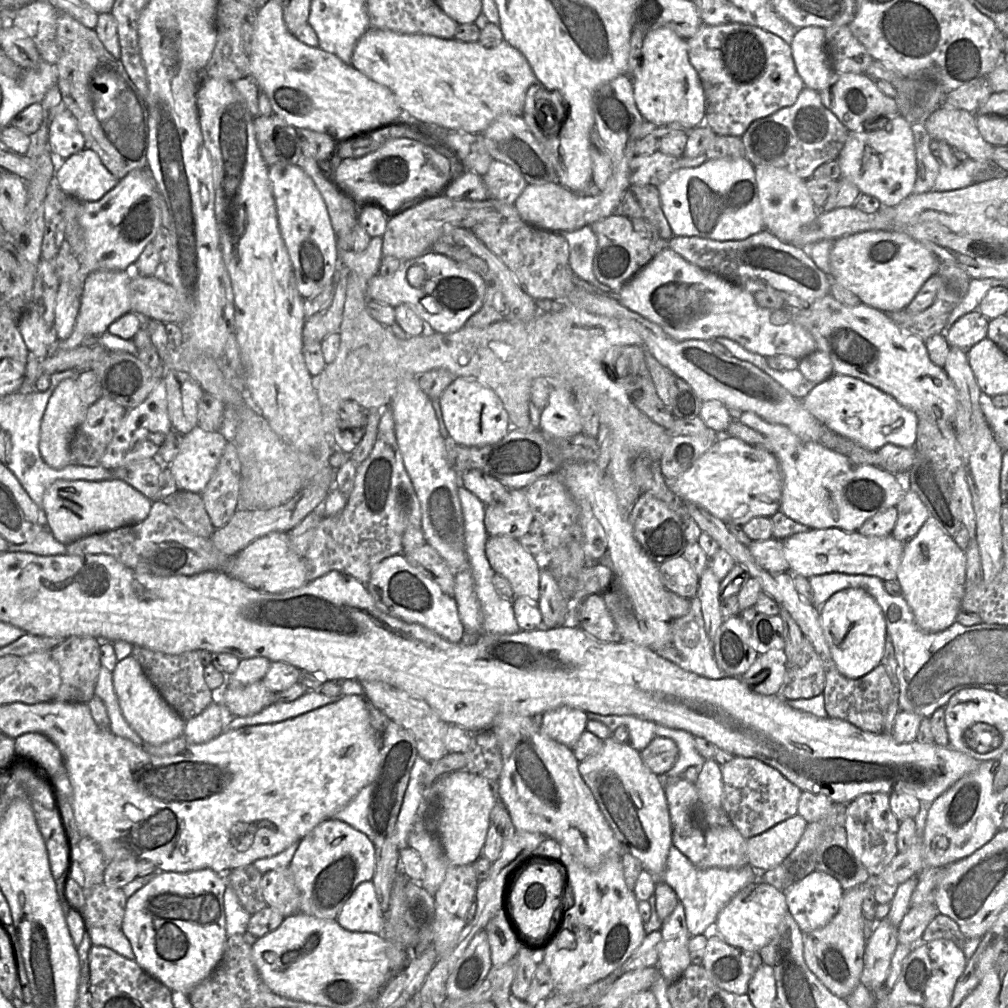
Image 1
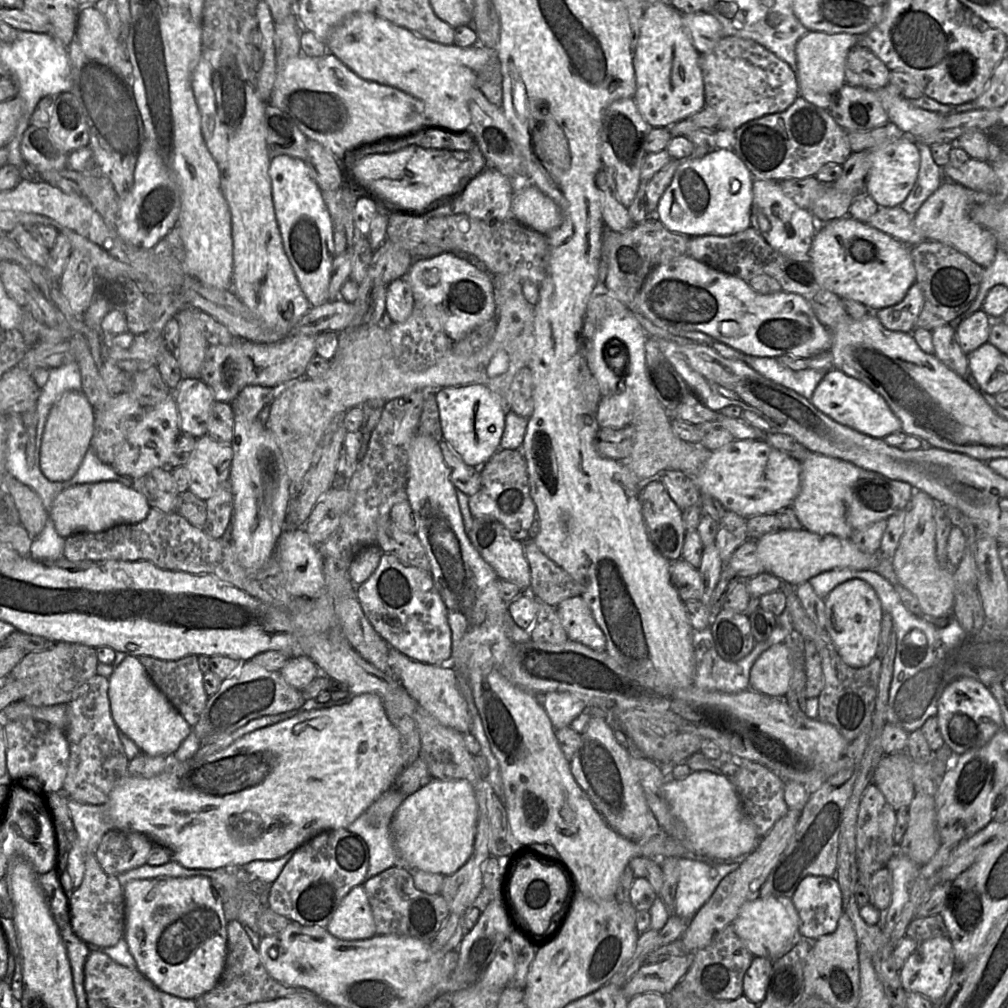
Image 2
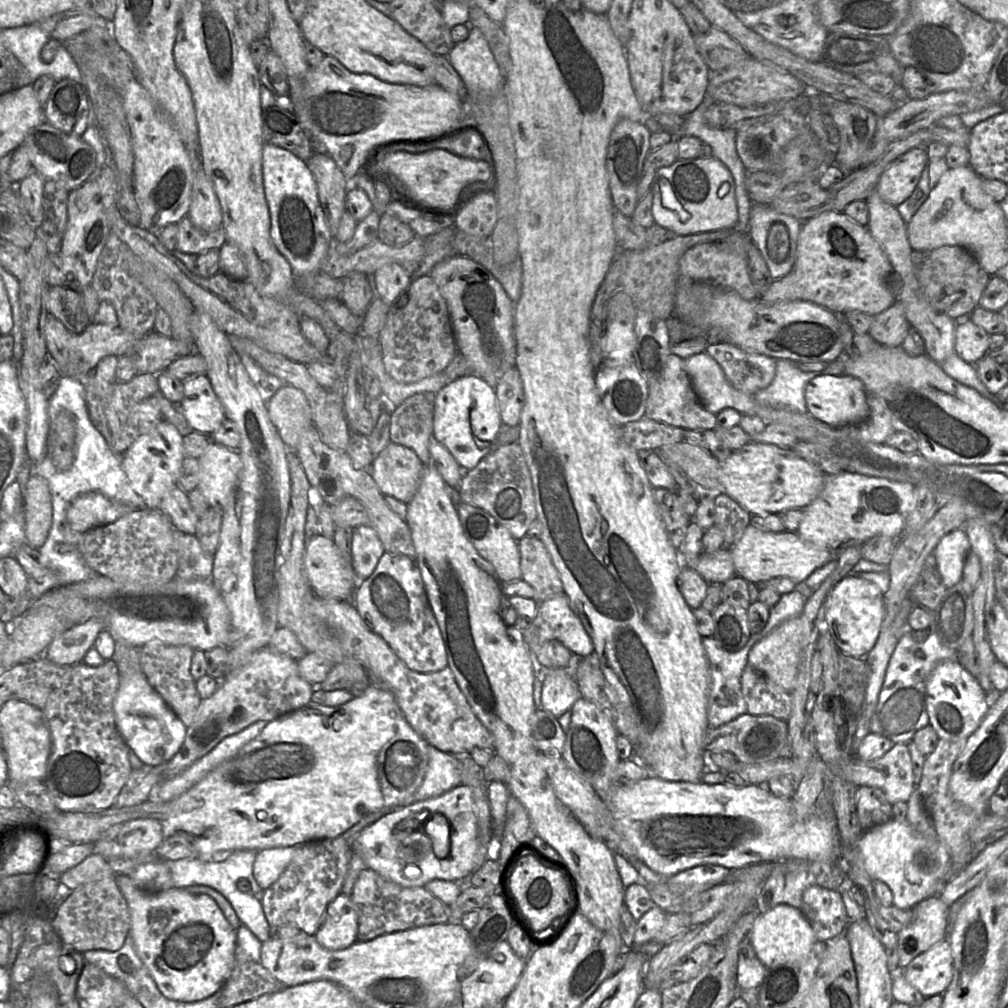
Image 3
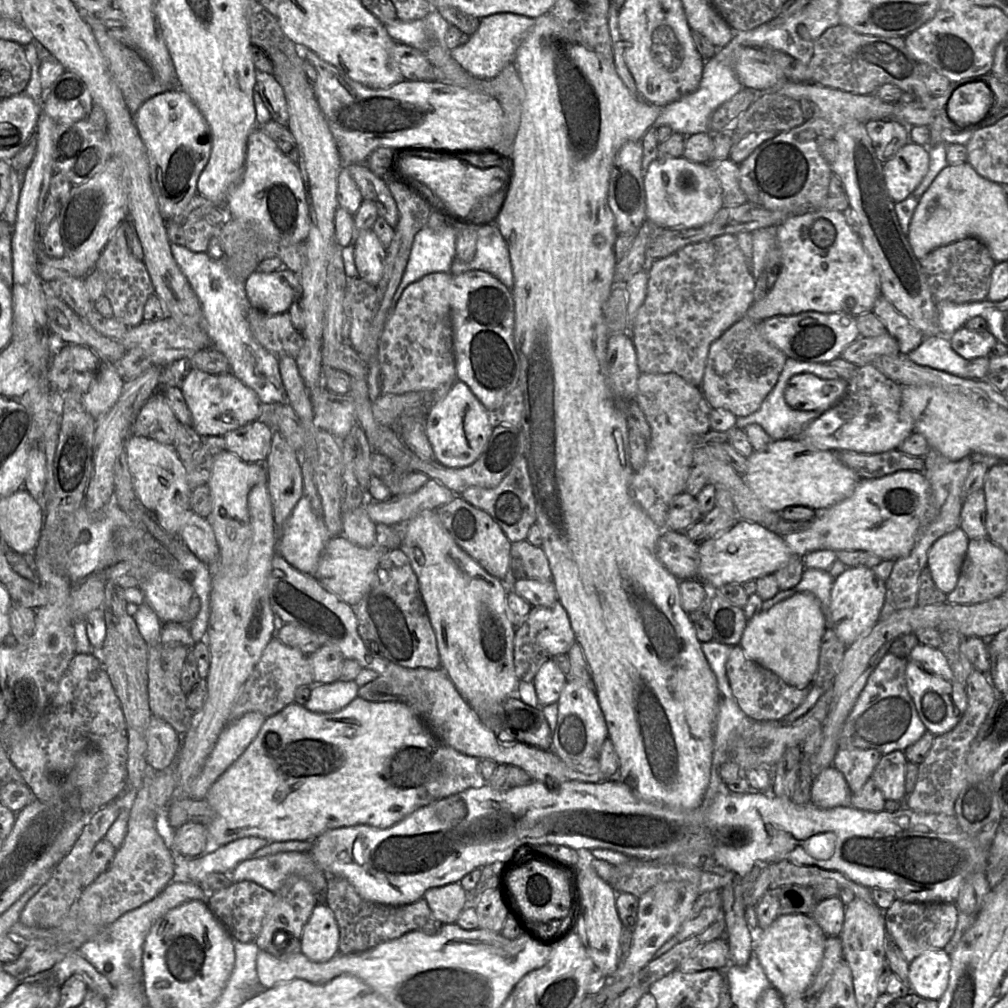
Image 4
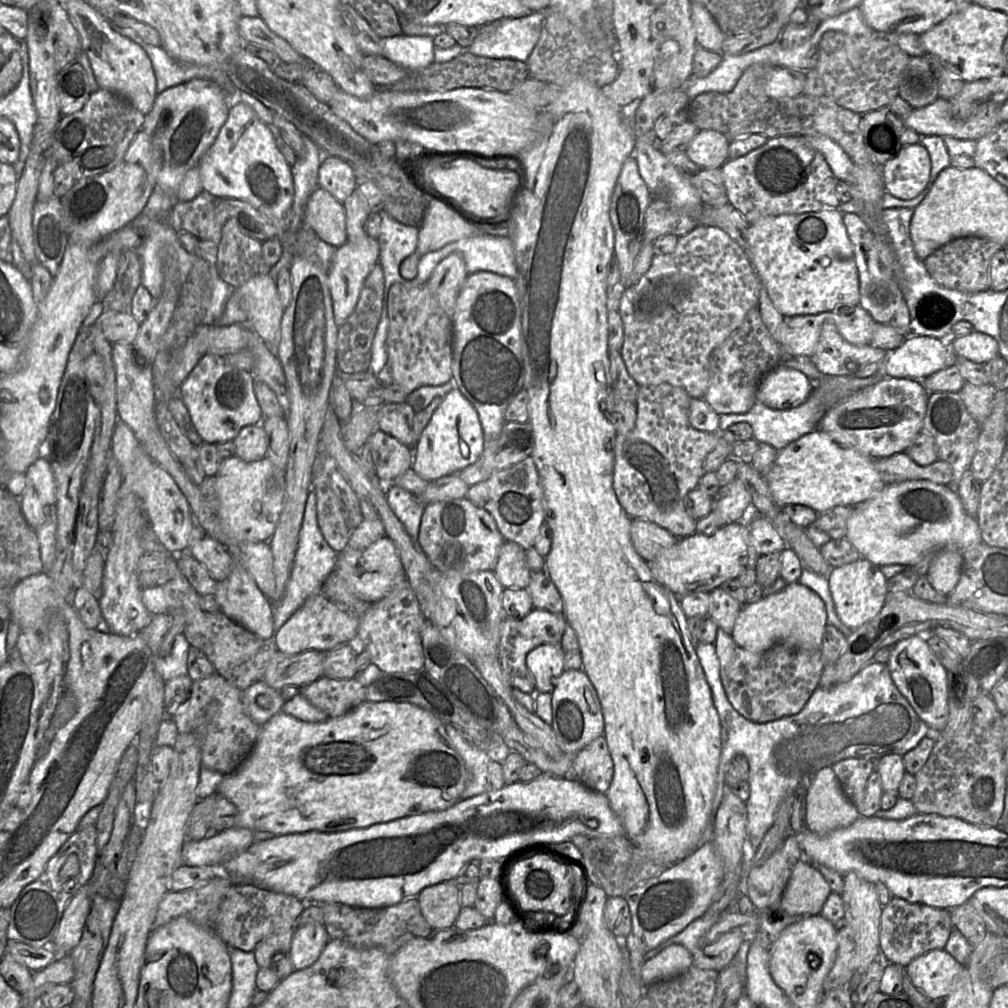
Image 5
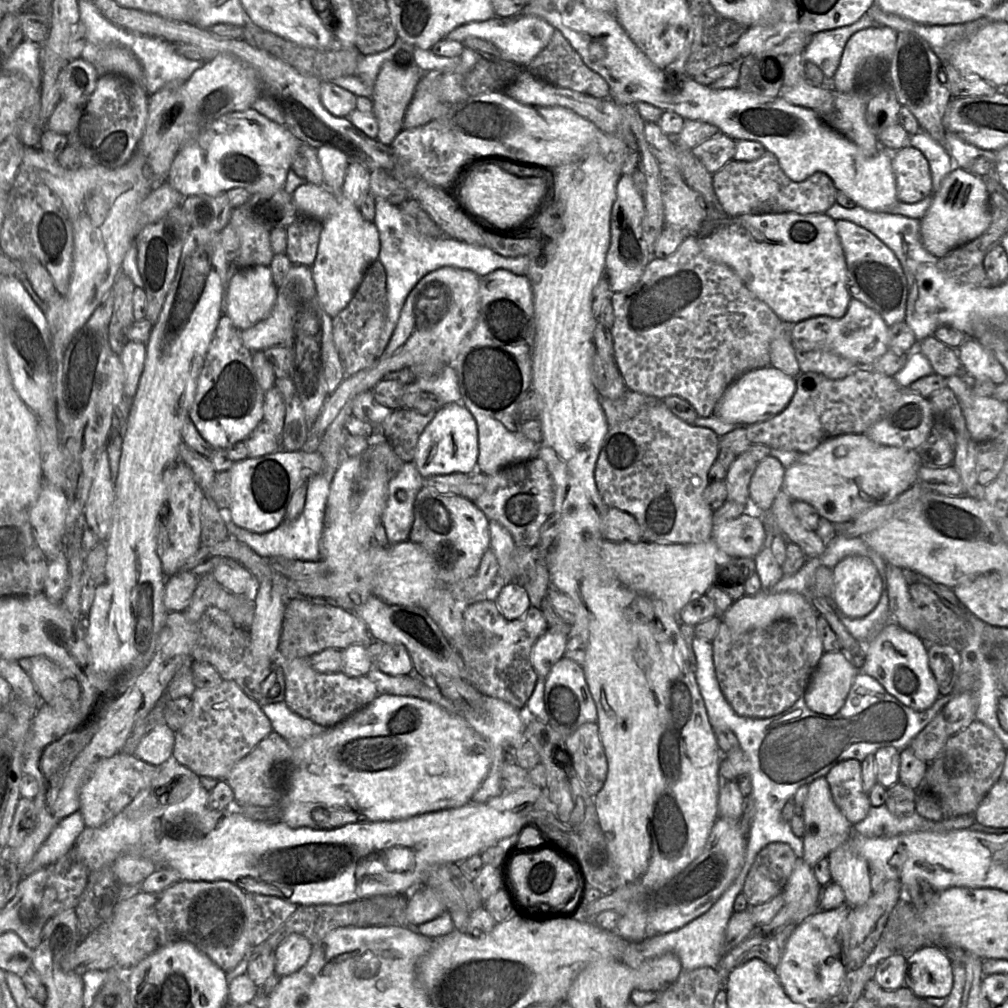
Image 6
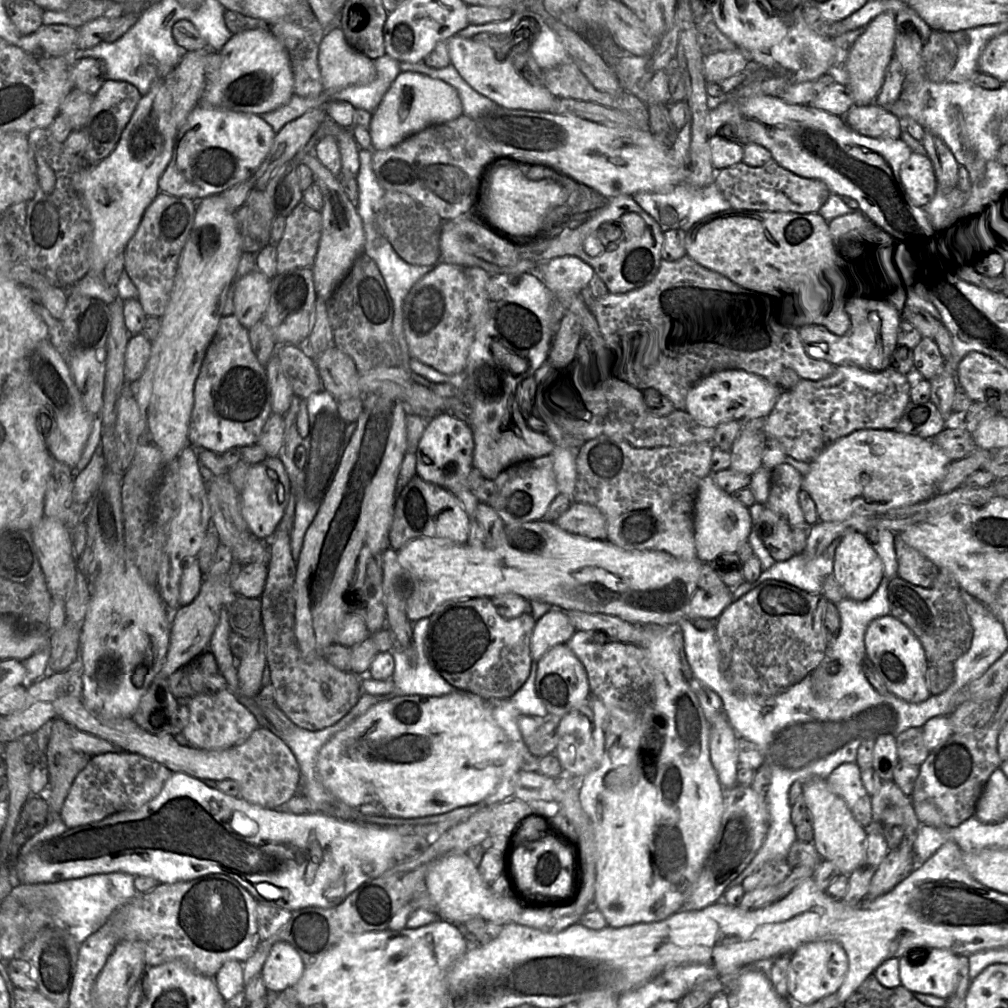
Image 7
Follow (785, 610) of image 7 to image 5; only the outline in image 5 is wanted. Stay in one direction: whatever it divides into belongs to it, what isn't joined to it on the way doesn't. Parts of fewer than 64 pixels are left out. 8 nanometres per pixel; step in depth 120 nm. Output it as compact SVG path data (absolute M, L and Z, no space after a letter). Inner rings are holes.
M718 628L714 642L720 664L720 677L727 698L732 706L746 719L766 723L798 713L819 686L824 663L820 650L803 650L786 644L776 644L764 652L751 652L738 646L730 634Z

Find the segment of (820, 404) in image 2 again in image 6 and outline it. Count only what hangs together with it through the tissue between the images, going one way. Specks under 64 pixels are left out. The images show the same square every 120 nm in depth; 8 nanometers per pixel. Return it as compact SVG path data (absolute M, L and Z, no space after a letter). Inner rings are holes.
M769 365L748 370L738 376L717 402L713 414L736 425L750 425L779 414L791 401L796 390L796 377L789 376Z

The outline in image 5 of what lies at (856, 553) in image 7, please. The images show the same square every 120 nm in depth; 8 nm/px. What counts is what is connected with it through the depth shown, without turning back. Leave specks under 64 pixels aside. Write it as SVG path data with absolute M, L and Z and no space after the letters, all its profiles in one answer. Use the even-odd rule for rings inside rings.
M866 558L832 567L827 578L837 614L841 621L853 630L873 619L886 601L888 579L876 564Z

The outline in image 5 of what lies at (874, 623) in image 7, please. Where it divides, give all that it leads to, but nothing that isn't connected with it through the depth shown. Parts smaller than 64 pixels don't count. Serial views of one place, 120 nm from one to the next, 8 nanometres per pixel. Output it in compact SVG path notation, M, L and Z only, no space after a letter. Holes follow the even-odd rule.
M915 634L898 641L892 649L887 665L898 690L929 726L928 736L933 740L938 739L939 733L946 727L949 717L948 674L929 647L925 636Z

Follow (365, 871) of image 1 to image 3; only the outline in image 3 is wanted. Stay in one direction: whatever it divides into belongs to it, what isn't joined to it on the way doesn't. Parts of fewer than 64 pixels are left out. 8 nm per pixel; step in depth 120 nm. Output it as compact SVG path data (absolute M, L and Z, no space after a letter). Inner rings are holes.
M340 836L317 841L310 841L294 847L299 847L290 864L280 877L262 894L262 906L269 926L293 925L308 935L315 935L322 922L328 904L342 890L353 857L352 841Z

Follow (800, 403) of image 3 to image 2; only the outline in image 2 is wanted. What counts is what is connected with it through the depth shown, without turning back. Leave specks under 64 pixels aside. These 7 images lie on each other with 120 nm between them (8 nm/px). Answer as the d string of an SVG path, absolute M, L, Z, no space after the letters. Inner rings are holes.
M742 355L742 361L767 379L795 391L810 400L827 372L814 369L793 371L777 361L776 358Z

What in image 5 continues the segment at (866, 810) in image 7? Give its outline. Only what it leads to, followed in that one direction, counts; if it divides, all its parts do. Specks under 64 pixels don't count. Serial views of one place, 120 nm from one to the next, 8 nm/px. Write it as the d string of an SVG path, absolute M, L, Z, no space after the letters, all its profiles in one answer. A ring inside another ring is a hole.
M847 758L836 762L832 768L845 795L858 807L864 800L867 781L876 763L861 758Z

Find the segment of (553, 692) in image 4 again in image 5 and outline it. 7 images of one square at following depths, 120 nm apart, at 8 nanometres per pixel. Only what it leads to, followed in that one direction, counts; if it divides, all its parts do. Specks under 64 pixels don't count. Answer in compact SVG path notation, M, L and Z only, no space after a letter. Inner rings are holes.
M542 644L532 649L526 664L536 681L536 692L552 693L563 673L565 651L561 645Z

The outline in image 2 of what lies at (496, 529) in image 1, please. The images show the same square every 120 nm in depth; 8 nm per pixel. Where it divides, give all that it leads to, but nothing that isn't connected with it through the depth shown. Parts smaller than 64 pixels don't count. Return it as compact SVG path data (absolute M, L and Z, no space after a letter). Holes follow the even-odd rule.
M501 448L479 470L481 487L477 493L469 496L472 515L494 518L504 525L513 538L525 541L537 518L537 508L530 493L527 467L521 449Z

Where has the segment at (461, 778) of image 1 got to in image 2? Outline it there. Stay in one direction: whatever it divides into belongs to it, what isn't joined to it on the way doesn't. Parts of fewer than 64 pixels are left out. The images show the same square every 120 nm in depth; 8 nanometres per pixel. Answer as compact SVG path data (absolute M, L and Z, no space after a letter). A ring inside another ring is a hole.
M432 778L410 795L394 813L390 830L399 853L399 863L443 876L459 870L473 852L477 828L475 789L464 779Z

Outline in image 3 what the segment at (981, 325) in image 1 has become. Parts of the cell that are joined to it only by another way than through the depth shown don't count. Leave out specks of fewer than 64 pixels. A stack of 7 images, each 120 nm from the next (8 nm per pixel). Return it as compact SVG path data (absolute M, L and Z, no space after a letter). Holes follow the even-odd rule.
M969 320L956 326L955 353L963 361L974 365L988 353L990 337L984 329Z

